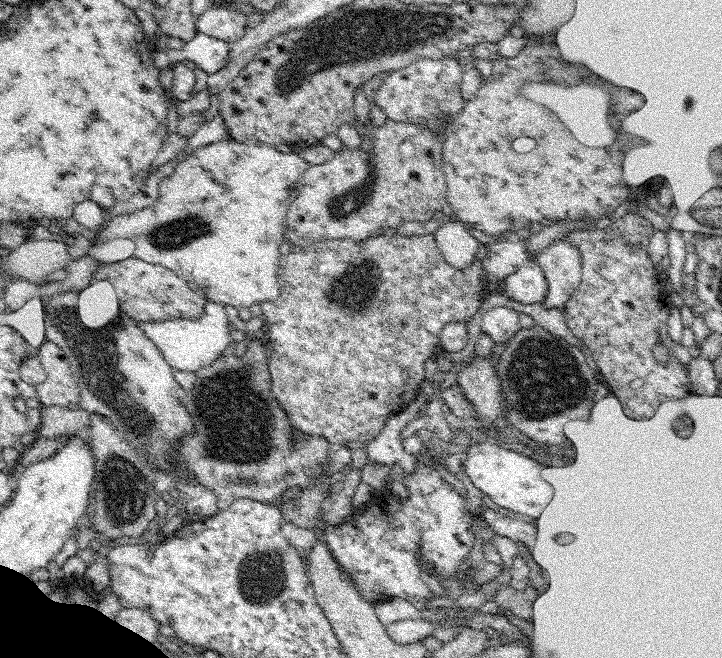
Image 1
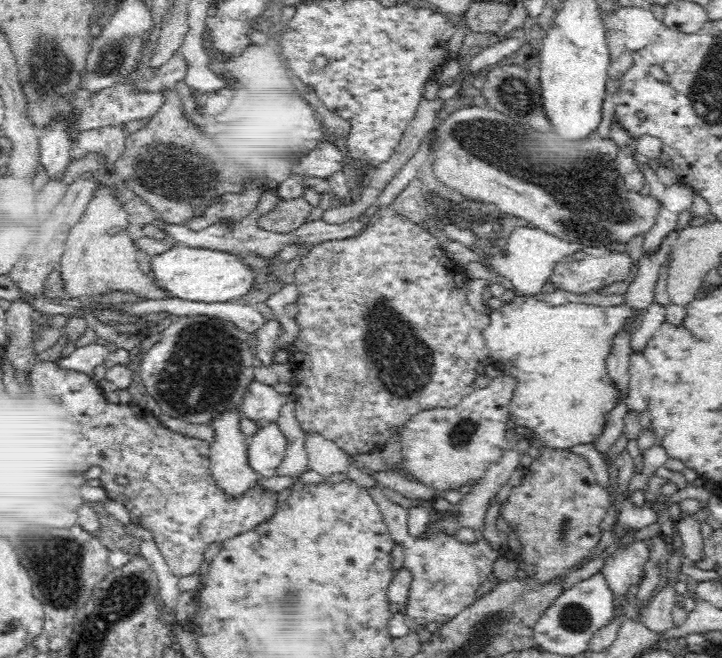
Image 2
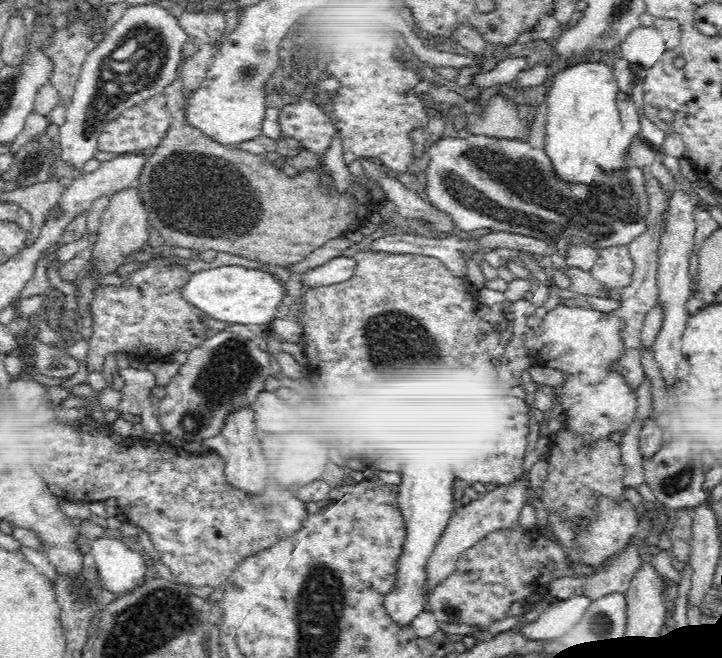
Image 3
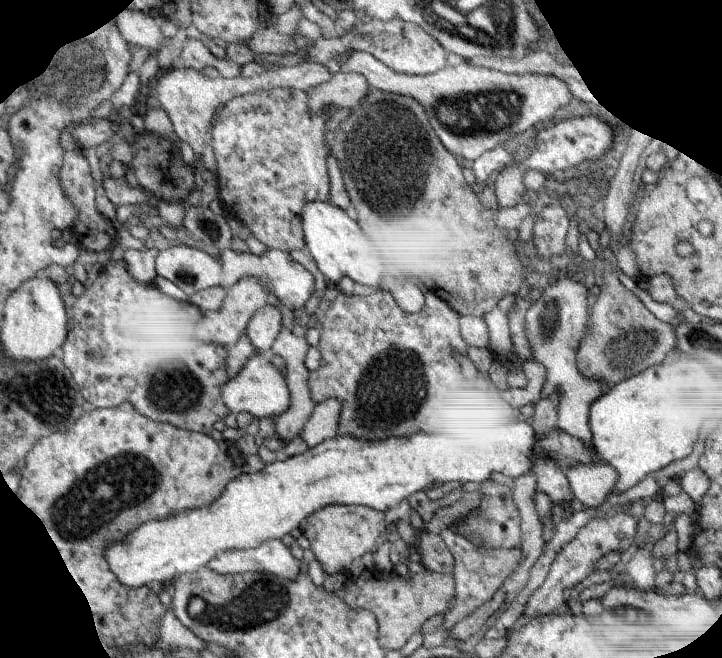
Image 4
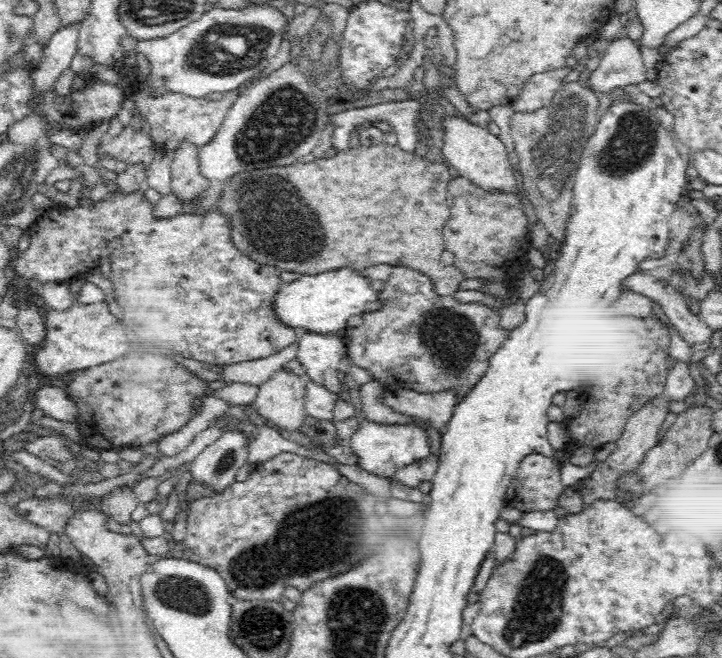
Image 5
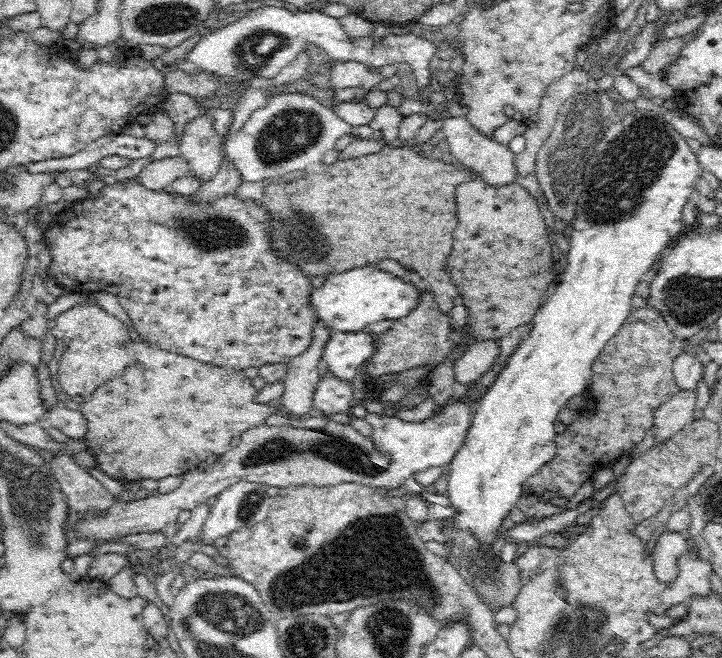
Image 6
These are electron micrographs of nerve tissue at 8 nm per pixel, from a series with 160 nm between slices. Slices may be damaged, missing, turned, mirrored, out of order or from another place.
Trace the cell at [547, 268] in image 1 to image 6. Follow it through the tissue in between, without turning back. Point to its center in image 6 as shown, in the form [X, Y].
[303, 371]

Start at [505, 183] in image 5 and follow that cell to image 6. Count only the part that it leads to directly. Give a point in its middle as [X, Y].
[492, 163]

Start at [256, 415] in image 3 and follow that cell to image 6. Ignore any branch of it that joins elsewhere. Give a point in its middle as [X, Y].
[331, 396]

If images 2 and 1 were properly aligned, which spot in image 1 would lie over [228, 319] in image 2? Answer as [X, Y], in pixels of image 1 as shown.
[474, 399]

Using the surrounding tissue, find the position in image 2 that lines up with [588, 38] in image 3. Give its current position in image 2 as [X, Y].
[595, 29]

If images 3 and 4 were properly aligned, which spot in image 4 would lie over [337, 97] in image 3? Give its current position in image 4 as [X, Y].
[541, 168]

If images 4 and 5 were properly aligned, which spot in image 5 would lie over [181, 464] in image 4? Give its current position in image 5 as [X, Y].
[358, 554]

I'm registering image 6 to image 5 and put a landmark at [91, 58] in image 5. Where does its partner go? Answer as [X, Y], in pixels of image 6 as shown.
[81, 53]

